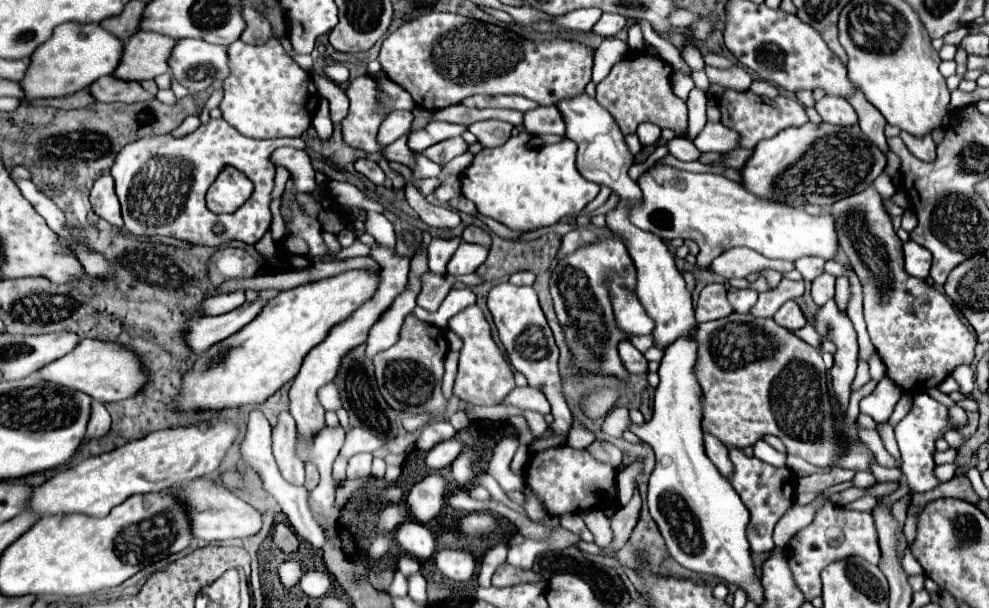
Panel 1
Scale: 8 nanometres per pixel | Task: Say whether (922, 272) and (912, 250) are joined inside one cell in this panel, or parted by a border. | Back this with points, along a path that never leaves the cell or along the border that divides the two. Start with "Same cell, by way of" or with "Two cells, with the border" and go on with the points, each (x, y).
Same cell, by way of (916, 267)

